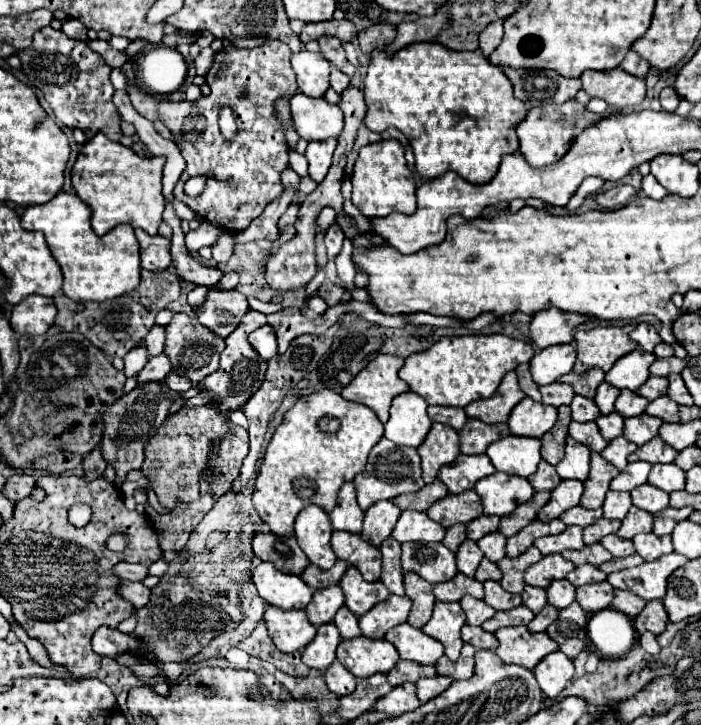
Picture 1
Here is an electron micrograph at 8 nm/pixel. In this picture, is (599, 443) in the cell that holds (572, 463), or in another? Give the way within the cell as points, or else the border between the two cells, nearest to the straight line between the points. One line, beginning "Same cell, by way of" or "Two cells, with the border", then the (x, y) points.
Two cells, with the border (568, 435), (571, 435), (577, 442), (581, 442), (582, 445), (588, 446), (592, 451)

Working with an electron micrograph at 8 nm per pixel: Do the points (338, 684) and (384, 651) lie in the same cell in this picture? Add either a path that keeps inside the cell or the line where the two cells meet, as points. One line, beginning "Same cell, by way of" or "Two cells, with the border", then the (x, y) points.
Two cells, with the border (336, 659), (343, 666), (345, 666), (345, 668), (349, 670), (351, 674), (354, 674), (358, 679)

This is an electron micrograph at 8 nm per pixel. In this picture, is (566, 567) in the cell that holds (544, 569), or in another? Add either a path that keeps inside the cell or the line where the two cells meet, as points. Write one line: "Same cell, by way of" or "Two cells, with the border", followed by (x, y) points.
Same cell, by way of (556, 571)

